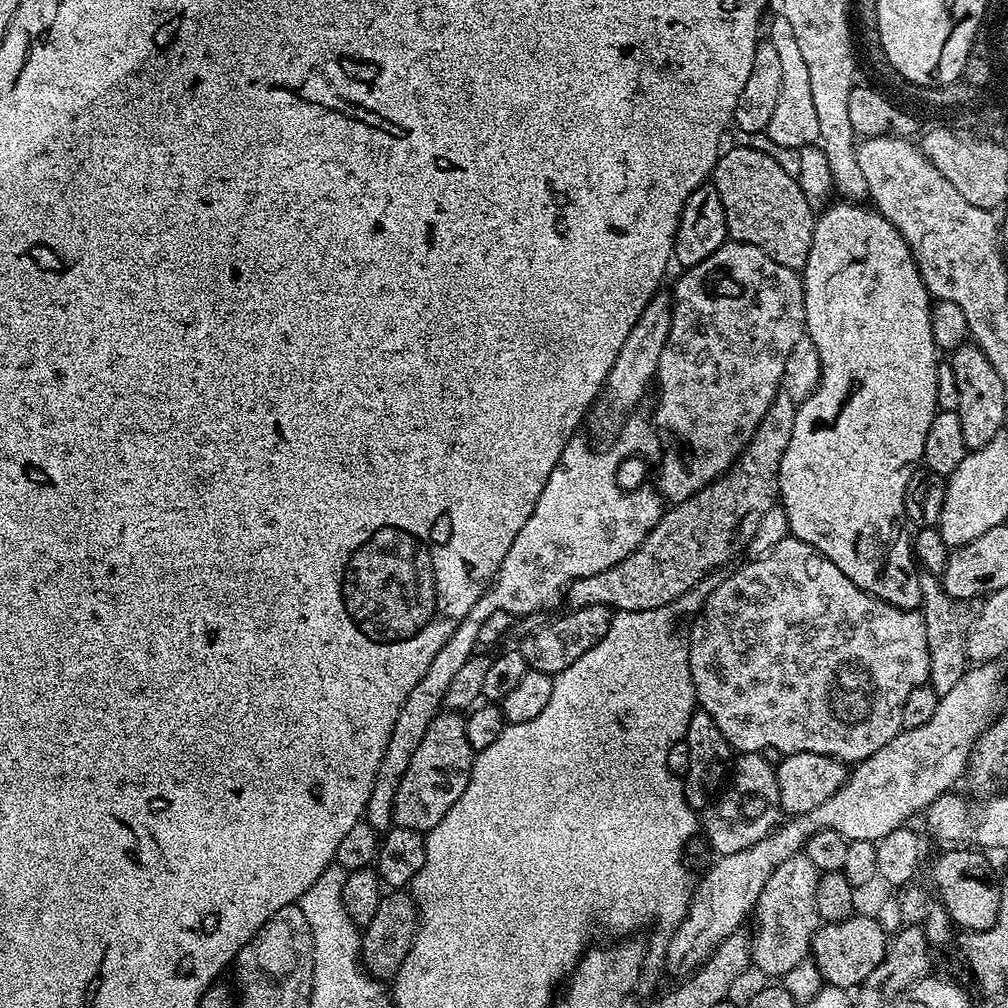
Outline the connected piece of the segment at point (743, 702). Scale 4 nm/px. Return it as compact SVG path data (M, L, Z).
M786 538L778 542L765 556L758 556L747 561L737 572L732 572L712 593L704 604L704 609L691 621L691 631L688 634L688 650L690 674L693 676L692 690L697 705L710 718L714 718L714 726L722 730L726 742L732 745L737 753L763 753L766 748L773 748L779 754L789 752L809 752L833 756L834 759L852 766L866 759L874 750L882 750L890 738L894 738L902 730L902 705L905 704L910 690L928 683L930 670L930 650L926 644L926 626L923 615L911 608L899 608L887 604L885 600L864 592L830 558L795 538Z

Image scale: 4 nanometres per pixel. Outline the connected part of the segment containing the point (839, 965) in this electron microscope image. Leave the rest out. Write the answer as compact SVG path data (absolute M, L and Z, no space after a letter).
M853 914L842 922L824 924L816 929L816 933L812 935L810 960L820 972L820 979L825 985L852 990L867 978L874 966L882 962L882 958L888 953L889 943L889 933L884 931L875 915Z

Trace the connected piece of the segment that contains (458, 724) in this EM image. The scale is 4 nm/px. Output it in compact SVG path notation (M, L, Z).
M452 710L441 711L430 722L426 734L422 734L422 742L418 742L418 750L414 750L410 766L406 766L406 774L402 774L396 801L392 804L395 827L427 834L434 826L438 826L438 822L446 818L446 810L450 810L450 806L462 798L473 759L472 747L466 739L464 716Z

